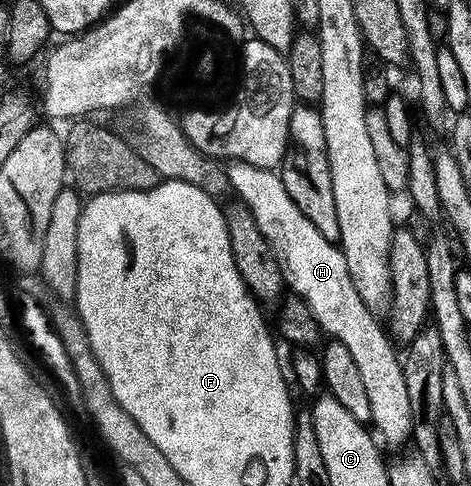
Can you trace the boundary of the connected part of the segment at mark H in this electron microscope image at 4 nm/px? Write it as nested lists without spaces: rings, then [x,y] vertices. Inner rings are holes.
[[[233,161],[227,164],[226,170],[229,188],[240,194],[239,202],[252,212],[262,237],[266,237],[282,269],[291,294],[299,295],[306,305],[310,305],[325,336],[342,341],[354,356],[354,366],[370,396],[371,426],[375,434],[385,448],[407,444],[412,433],[412,414],[410,397],[406,397],[404,364],[398,351],[396,355],[397,348],[385,324],[366,309],[362,297],[358,297],[358,289],[354,289],[354,281],[350,281],[350,269],[346,269],[346,257],[339,246],[326,241],[326,237],[302,217],[302,209],[290,201],[290,193],[286,193],[286,185],[275,170]]]

